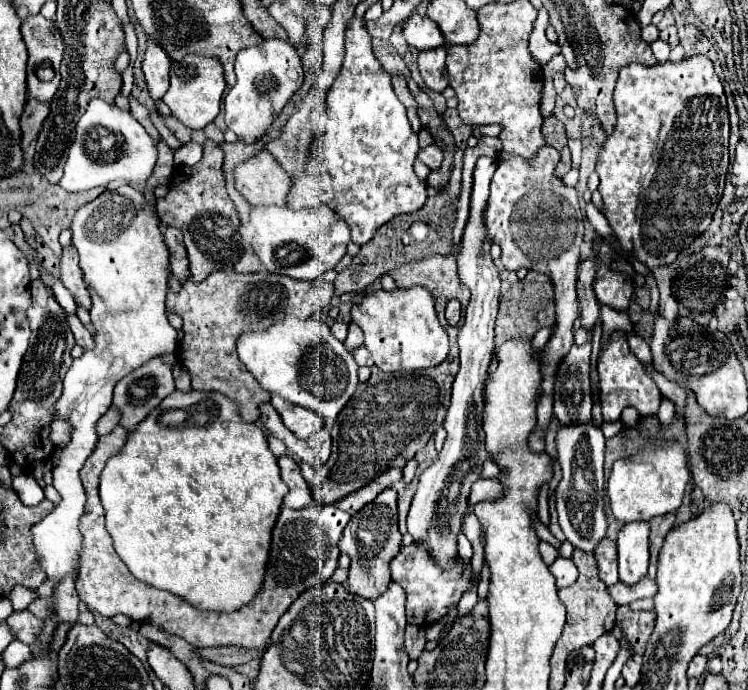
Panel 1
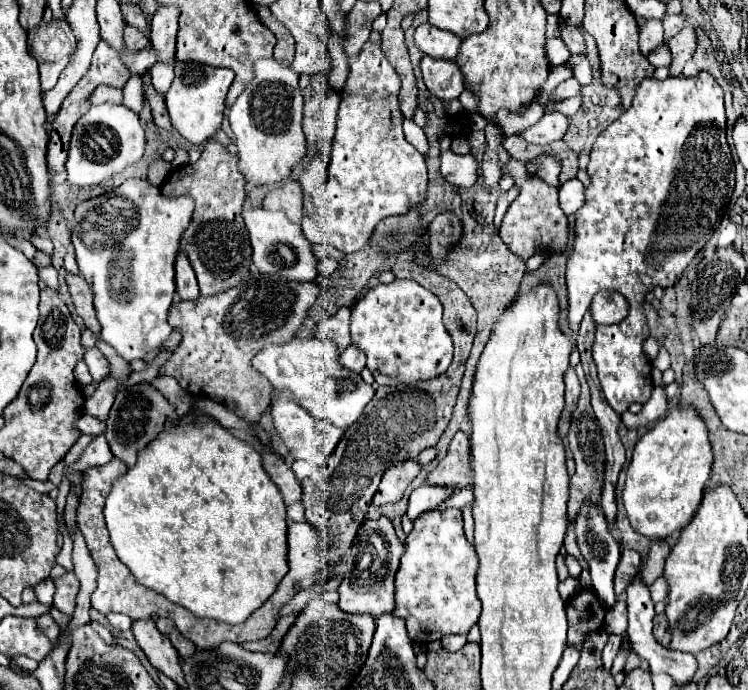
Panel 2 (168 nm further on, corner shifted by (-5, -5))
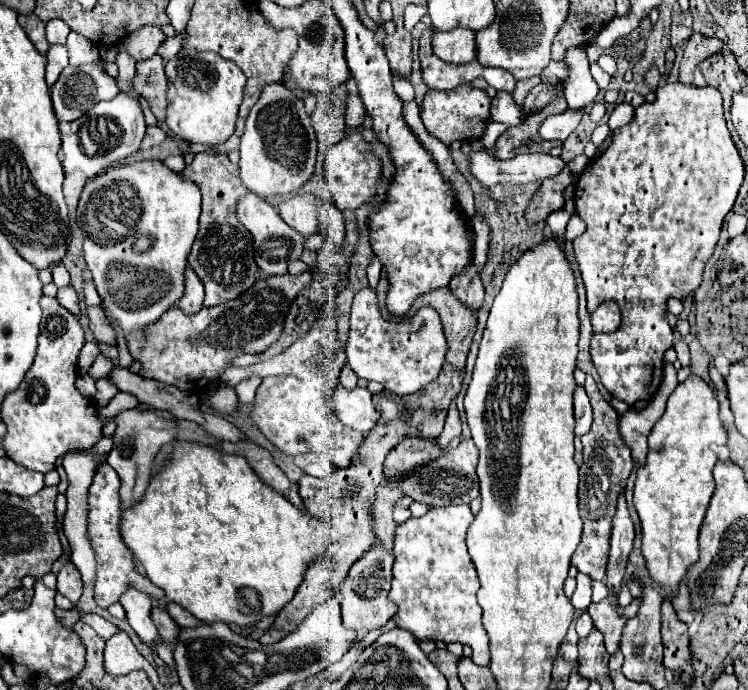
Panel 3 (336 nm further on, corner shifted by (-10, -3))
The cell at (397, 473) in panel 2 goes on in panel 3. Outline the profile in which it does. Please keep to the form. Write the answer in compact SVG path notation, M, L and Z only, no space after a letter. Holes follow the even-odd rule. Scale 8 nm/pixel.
M406 436L394 450L388 452L384 460L384 472L388 480L398 480L414 472L418 466L436 460L442 454L442 448L436 440L422 440L420 436Z

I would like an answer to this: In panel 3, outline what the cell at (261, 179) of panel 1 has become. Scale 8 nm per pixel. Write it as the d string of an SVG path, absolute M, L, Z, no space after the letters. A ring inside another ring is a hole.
M298 194L284 200L278 208L282 220L302 236L318 232L318 200L312 194Z

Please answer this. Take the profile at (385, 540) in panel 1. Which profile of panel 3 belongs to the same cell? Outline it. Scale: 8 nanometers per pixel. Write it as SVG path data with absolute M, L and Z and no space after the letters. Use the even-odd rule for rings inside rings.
M382 544L372 546L364 558L360 558L346 578L346 582L340 588L342 594L342 622L346 628L356 632L368 632L374 628L386 626L386 622L396 614L396 606L388 600L390 582L392 582L392 564L394 556L392 552L384 552Z

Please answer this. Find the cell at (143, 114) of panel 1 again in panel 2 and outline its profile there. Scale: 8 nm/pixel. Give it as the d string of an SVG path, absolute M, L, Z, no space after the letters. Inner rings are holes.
M159 156L159 158L155 158L155 162L149 166L149 176L147 176L147 178L149 178L151 184L161 186L169 172L171 172L171 164L167 164L167 162Z

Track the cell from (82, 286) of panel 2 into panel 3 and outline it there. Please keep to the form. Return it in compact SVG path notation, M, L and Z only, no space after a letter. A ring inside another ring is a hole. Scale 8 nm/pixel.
M88 308L88 318L90 318L90 328L94 332L96 342L116 346L116 332L110 326L110 322L106 320L104 312L100 308Z

